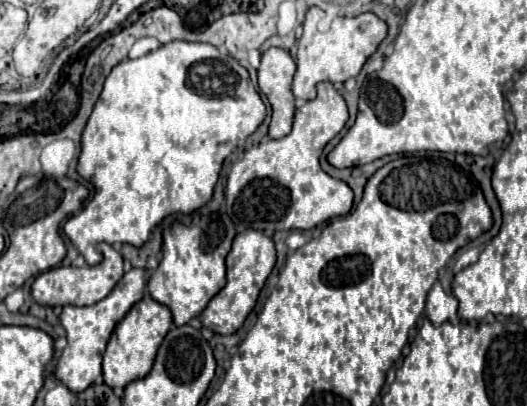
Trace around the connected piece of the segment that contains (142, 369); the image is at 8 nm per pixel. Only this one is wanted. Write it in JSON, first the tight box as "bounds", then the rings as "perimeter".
{"bounds":[102,295,172,389],"perimeter":[[[144,295],[144,299],[130,309],[124,321],[118,323],[118,327],[110,337],[110,343],[102,359],[104,383],[112,389],[114,387],[124,389],[128,383],[144,379],[152,369],[152,361],[156,359],[156,349],[160,347],[160,341],[166,337],[170,327],[172,327],[172,313],[168,311],[168,307],[156,303],[150,295]]]}

